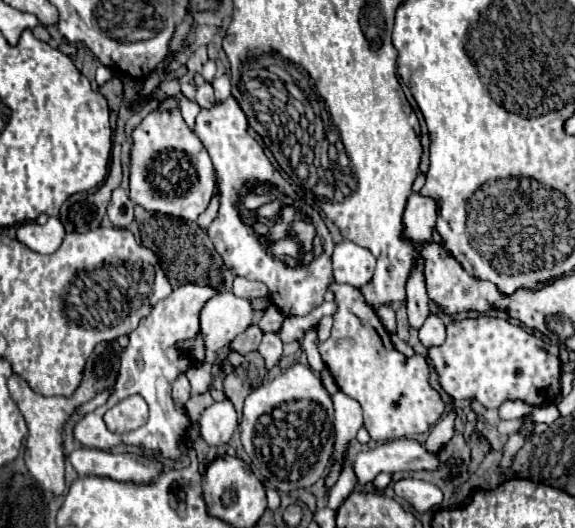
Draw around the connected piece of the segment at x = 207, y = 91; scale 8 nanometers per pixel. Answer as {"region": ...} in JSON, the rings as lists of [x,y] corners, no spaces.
{"region":[[[210,83],[197,87],[196,101],[201,108],[211,109],[215,103],[214,90]]]}

